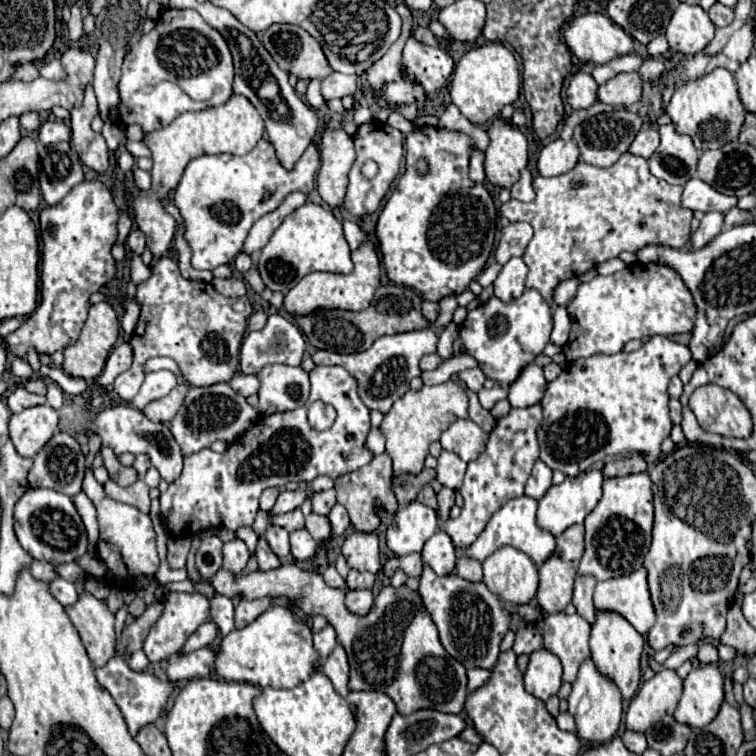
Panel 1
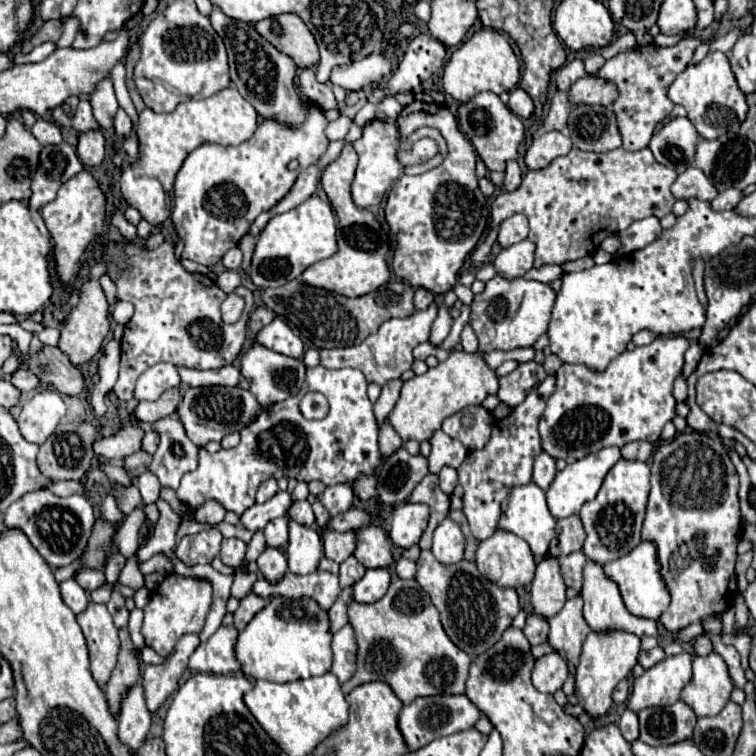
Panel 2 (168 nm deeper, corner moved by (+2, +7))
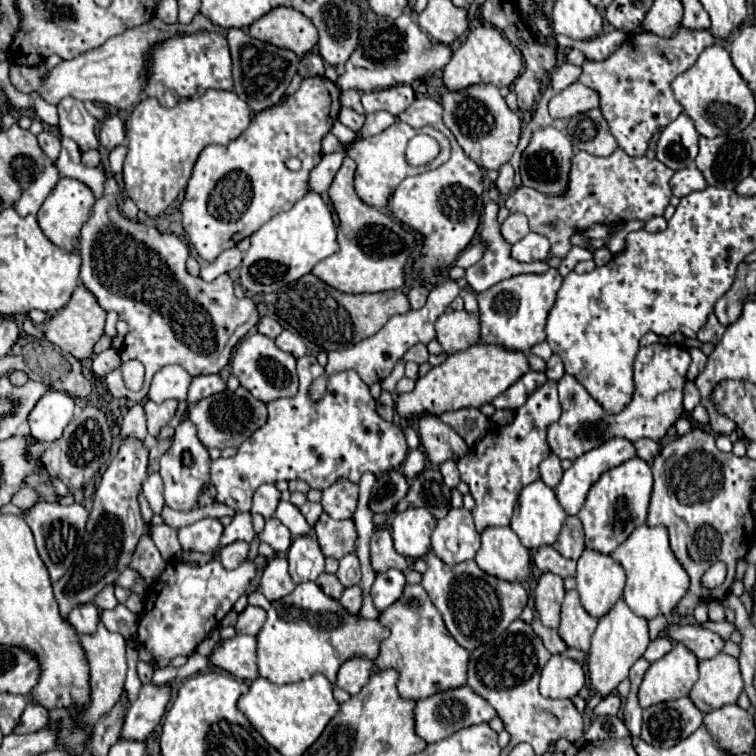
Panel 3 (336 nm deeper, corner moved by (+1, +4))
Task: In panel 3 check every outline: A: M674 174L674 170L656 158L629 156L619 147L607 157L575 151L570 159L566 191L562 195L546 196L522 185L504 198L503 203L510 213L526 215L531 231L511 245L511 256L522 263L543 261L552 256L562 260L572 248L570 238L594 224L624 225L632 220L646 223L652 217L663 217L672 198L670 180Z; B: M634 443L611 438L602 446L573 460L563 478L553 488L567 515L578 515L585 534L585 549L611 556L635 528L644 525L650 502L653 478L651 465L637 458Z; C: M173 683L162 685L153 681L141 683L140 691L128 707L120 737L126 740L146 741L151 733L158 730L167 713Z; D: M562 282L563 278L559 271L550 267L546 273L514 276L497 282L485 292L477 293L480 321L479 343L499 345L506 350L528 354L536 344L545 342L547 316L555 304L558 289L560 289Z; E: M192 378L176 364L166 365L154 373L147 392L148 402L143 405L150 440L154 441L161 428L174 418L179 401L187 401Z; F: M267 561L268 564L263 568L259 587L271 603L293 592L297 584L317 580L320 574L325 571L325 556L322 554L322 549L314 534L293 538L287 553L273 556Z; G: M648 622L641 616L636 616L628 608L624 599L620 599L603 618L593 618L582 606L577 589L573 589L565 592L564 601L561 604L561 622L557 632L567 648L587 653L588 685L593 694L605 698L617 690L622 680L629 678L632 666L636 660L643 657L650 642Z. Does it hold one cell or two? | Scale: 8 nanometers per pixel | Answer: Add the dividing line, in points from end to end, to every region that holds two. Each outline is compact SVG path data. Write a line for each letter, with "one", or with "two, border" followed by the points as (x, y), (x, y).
A: two, border (531, 232), (540, 233), (548, 240), (549, 249), (547, 257)
B: two, border (634, 457), (610, 467), (589, 488), (578, 514)
C: one
D: one
E: two, border (148, 400), (159, 403), (168, 398), (173, 398), (178, 401)
F: two, border (284, 554), (288, 564), (289, 576), (296, 584)
G: two, border (598, 619), (590, 637), (588, 652)

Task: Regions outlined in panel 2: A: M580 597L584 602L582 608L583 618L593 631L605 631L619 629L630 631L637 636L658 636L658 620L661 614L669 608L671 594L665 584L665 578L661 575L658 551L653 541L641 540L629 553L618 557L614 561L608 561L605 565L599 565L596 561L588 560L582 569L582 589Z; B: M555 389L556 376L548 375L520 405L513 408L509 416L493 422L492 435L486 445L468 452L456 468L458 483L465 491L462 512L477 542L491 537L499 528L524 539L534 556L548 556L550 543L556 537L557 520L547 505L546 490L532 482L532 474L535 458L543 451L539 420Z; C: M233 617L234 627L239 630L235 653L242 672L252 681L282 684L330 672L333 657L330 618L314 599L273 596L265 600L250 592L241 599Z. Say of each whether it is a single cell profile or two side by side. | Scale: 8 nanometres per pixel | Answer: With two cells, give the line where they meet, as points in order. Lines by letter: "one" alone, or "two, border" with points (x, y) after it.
A: two, border (602, 565), (604, 572), (616, 583), (624, 606), (636, 616), (657, 620)
B: two, border (531, 482), (516, 485), (509, 491), (501, 503), (498, 527)
C: two, border (268, 600), (255, 616), (239, 632)

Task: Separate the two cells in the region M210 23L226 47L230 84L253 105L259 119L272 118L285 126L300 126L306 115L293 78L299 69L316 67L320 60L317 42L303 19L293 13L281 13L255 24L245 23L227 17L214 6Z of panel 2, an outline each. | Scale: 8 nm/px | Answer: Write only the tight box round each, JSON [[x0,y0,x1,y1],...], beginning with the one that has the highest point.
[[210,6,306,126],[253,13,319,69]]

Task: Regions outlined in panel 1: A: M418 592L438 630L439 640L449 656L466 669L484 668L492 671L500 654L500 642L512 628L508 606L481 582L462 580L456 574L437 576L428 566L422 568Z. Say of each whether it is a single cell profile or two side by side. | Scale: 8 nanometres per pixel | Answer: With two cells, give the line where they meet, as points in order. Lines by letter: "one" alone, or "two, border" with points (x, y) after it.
A: one

